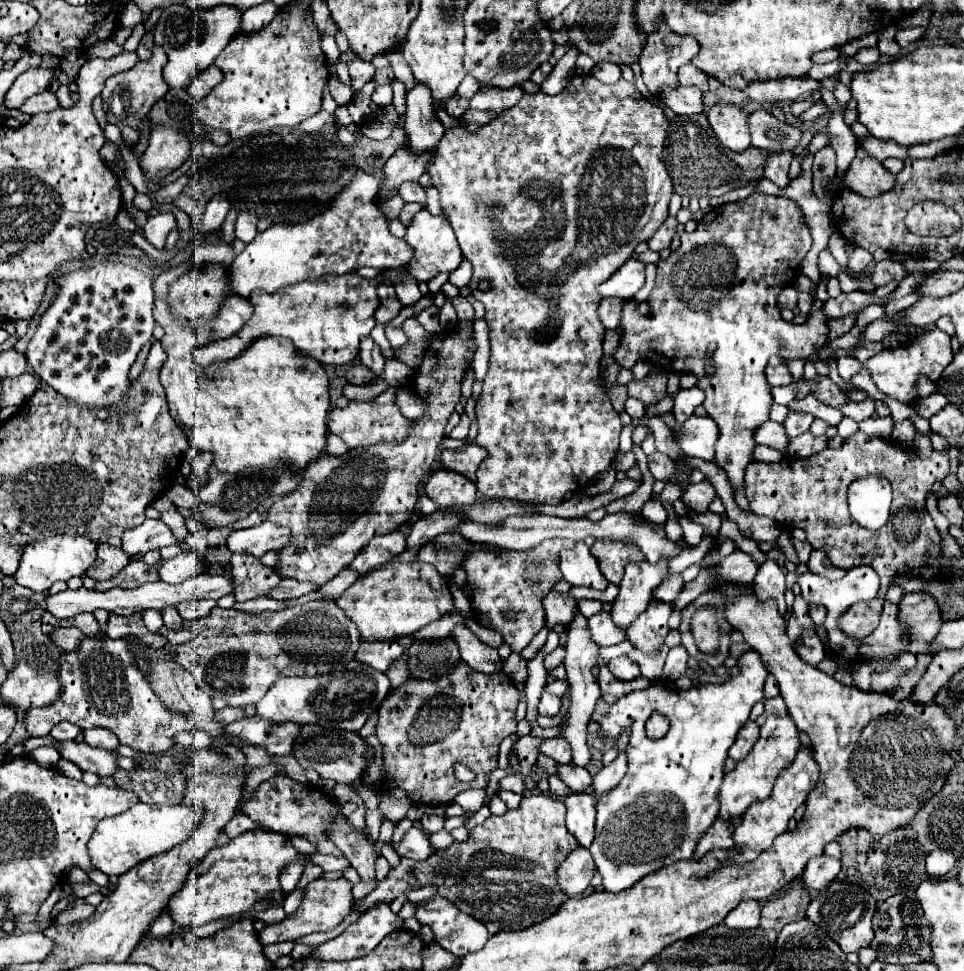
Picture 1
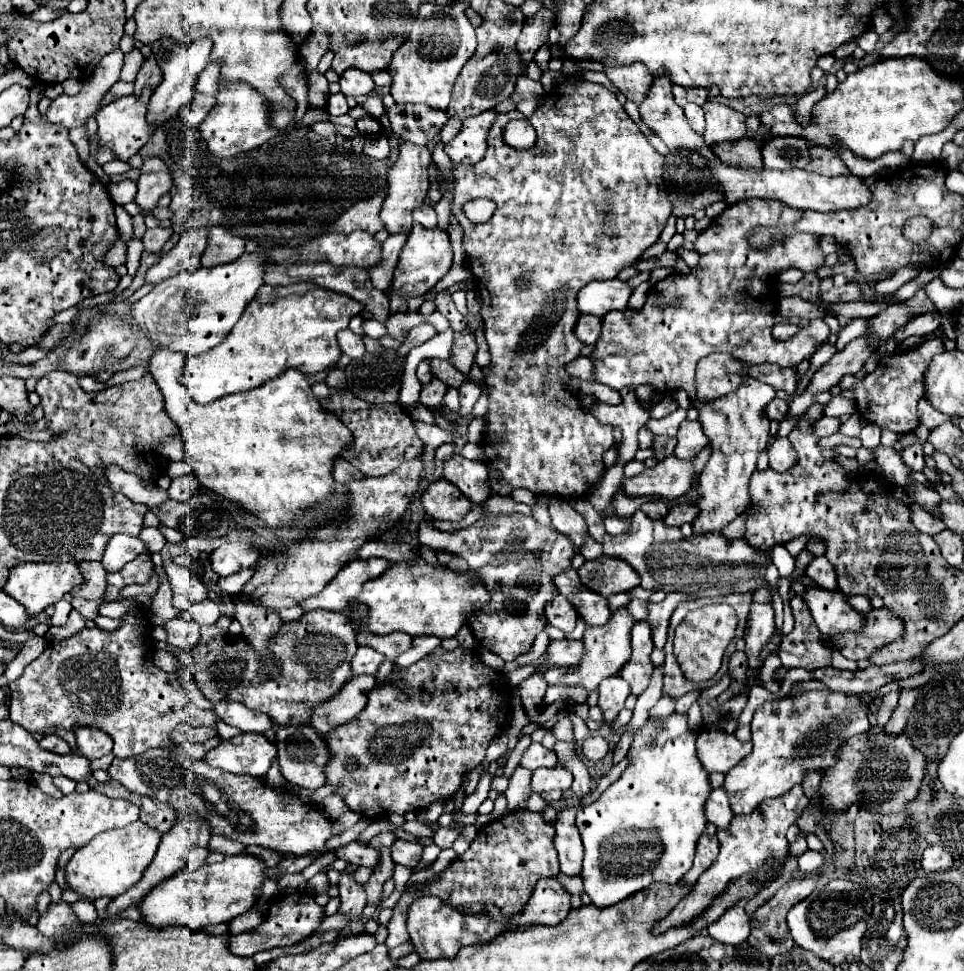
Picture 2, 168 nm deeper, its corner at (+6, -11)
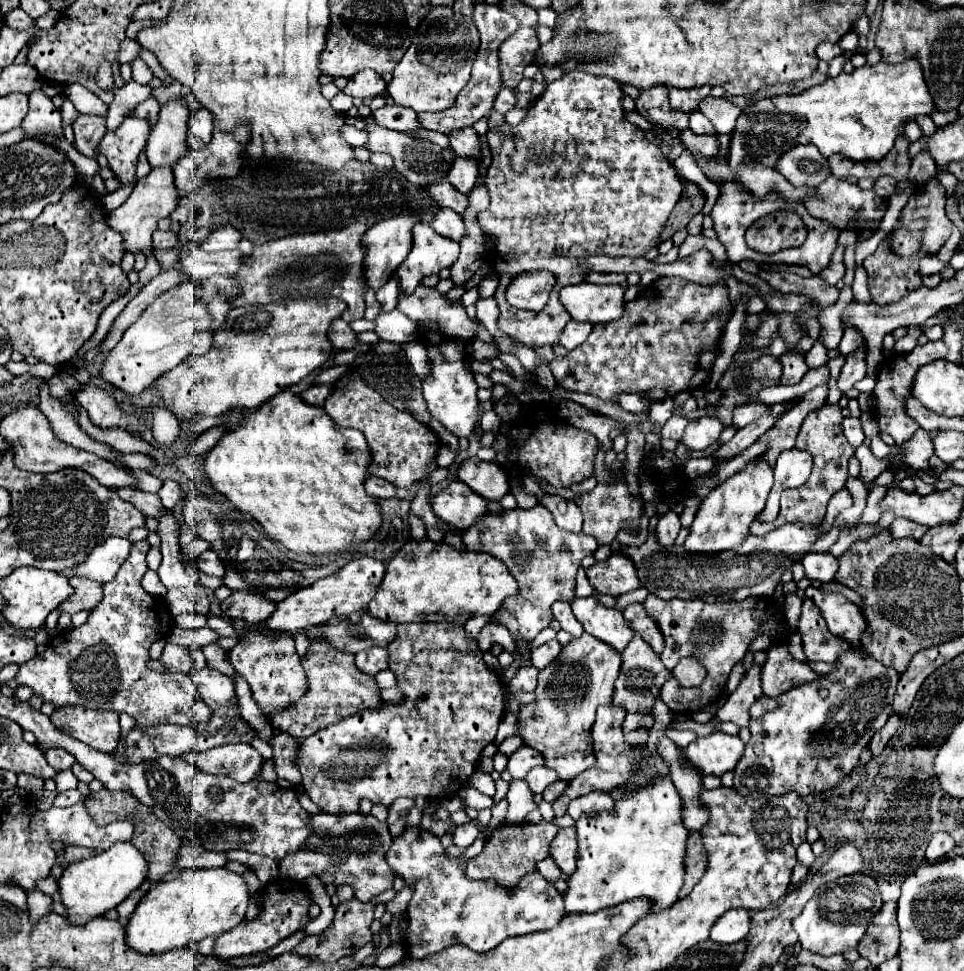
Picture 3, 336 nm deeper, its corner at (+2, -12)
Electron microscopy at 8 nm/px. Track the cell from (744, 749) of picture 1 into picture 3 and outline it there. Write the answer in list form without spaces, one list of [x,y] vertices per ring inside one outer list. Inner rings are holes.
[[[714,732],[708,738],[694,740],[688,748],[688,760],[706,776],[722,776],[728,770],[734,770],[738,760],[742,758],[744,742],[740,736],[728,736],[722,732]]]

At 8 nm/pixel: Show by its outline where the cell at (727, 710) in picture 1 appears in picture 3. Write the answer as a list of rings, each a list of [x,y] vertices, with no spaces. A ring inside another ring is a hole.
[[[658,776],[650,786],[640,788],[624,800],[618,800],[614,814],[584,814],[576,822],[578,832],[578,856],[576,872],[566,880],[566,890],[562,892],[564,914],[574,912],[598,912],[608,906],[616,906],[634,898],[650,898],[652,908],[648,914],[658,914],[670,908],[678,900],[678,890],[684,884],[684,850],[688,830],[680,820],[682,802],[670,778]]]

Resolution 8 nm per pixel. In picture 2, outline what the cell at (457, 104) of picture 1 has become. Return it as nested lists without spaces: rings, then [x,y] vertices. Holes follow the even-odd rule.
[[[450,119],[444,127],[442,127],[442,131],[440,131],[440,139],[446,143],[446,141],[450,141],[456,133],[458,133],[458,129],[460,129],[460,121],[454,121],[454,119]]]

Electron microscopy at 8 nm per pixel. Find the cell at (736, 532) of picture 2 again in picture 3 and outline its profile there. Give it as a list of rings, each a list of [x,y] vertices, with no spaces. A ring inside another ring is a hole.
[[[786,450],[778,456],[776,466],[774,466],[774,486],[770,490],[768,502],[764,512],[758,516],[758,520],[762,522],[772,522],[772,518],[778,514],[780,506],[780,494],[786,488],[798,488],[802,486],[812,472],[812,456],[810,452],[802,452],[802,450]]]

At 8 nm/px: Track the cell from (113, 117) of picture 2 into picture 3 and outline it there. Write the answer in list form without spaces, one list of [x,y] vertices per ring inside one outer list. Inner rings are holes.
[[[128,116],[114,134],[106,134],[100,152],[108,158],[108,166],[122,186],[136,182],[136,160],[146,146],[150,126],[146,120]]]

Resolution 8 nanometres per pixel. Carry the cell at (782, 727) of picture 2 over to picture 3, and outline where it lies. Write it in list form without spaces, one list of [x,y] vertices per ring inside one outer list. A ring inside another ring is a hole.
[[[848,648],[844,652],[838,654],[836,658],[836,670],[834,672],[828,672],[828,674],[822,674],[818,680],[812,680],[812,682],[806,682],[806,684],[800,684],[800,686],[794,686],[786,692],[782,692],[778,698],[766,698],[762,696],[752,708],[750,708],[750,732],[752,732],[752,738],[750,742],[746,744],[746,750],[744,750],[744,756],[742,760],[738,762],[736,766],[736,776],[734,776],[734,788],[742,794],[742,796],[780,796],[780,794],[788,794],[788,792],[796,792],[798,796],[808,796],[808,794],[820,794],[820,792],[826,792],[830,788],[834,788],[846,774],[850,774],[854,770],[854,766],[858,764],[860,760],[860,752],[862,748],[870,742],[870,738],[886,724],[886,720],[890,718],[890,712],[892,712],[892,706],[890,702],[894,700],[894,694],[896,694],[896,686],[898,686],[898,680],[900,680],[900,674],[892,668],[892,666],[884,666],[880,662],[876,662],[872,656],[868,656],[864,650],[860,648]]]

